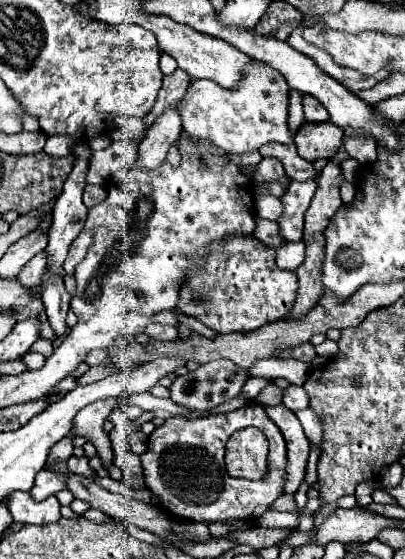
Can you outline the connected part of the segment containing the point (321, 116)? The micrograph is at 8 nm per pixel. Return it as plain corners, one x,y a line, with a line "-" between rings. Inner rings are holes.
303,94
303,110
305,110
307,122
327,122
329,120
325,106
317,98
311,98
309,94

